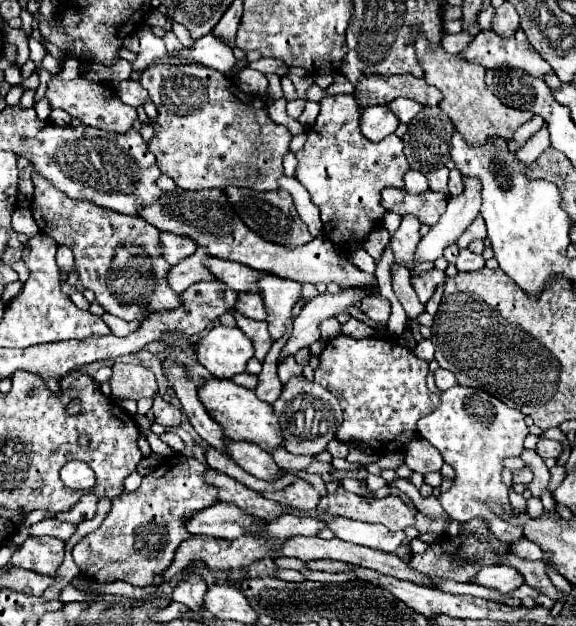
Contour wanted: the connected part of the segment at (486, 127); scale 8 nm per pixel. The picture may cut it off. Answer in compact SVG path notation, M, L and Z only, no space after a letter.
M416 31L414 45L416 45L416 55L420 61L420 67L424 69L426 83L438 87L444 95L444 99L440 101L440 109L452 119L454 127L458 131L462 131L462 135L466 137L468 143L478 145L478 143L484 143L492 135L498 135L498 137L510 141L514 131L522 123L532 119L530 111L512 109L512 107L500 103L500 99L484 83L486 69L462 59L462 53L456 53L456 55L448 53L442 47L442 43L430 43L426 39L426 35L422 35L422 31Z

